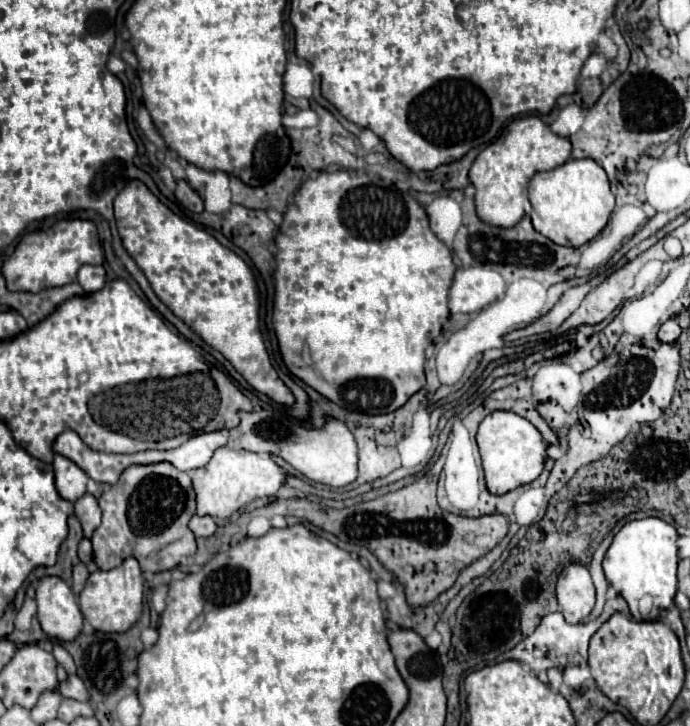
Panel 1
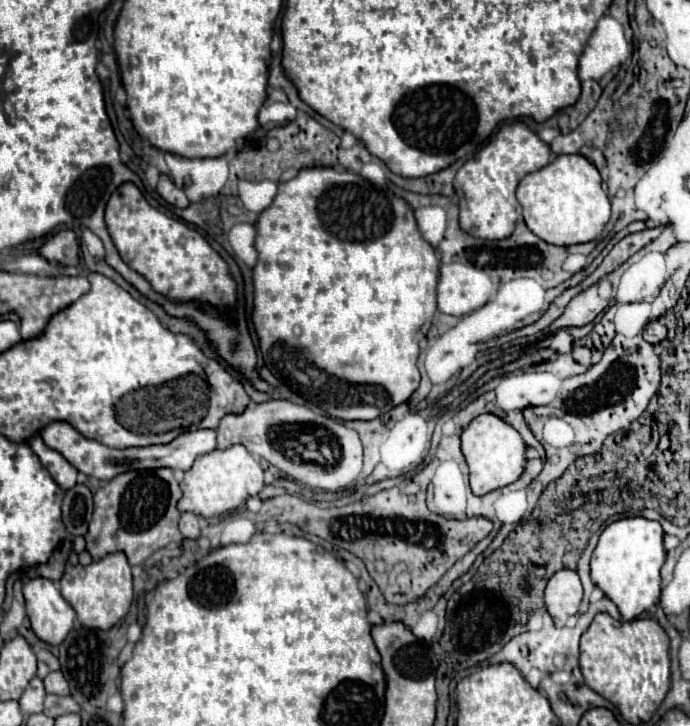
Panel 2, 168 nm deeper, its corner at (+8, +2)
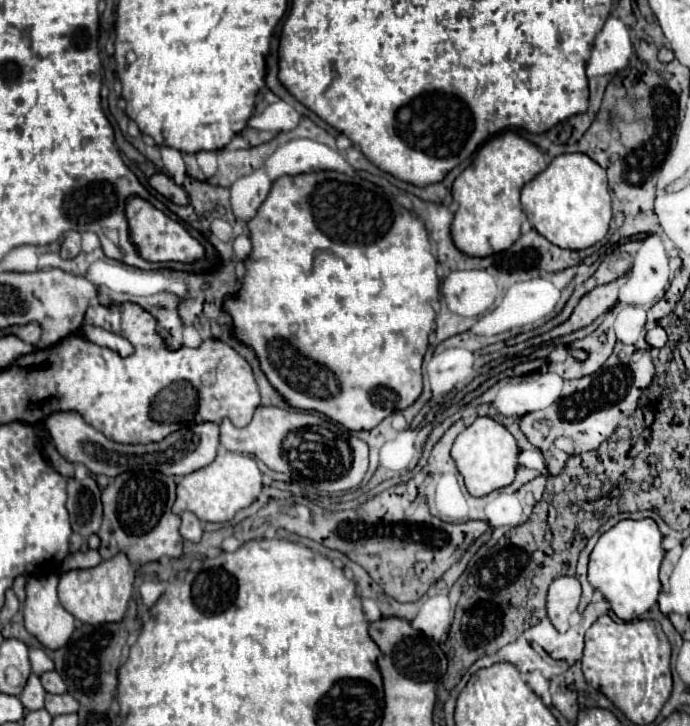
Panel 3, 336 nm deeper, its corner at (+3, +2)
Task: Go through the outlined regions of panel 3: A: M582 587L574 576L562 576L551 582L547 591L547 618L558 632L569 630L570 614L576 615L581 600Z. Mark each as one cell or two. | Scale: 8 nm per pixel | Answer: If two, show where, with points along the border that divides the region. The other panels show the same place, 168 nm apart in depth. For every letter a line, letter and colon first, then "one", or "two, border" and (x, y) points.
A: one

